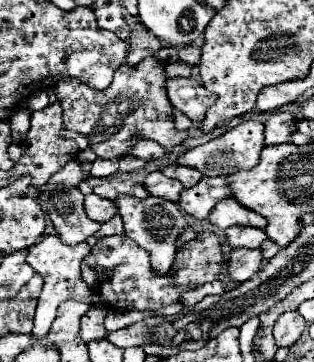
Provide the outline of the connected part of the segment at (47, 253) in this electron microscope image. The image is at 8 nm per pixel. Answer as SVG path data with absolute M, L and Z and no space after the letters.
M43 235L41 241L33 247L29 247L29 255L27 255L27 263L43 277L43 291L39 295L39 303L37 303L37 313L35 313L35 325L33 325L33 335L35 337L45 337L51 329L51 323L55 319L55 311L57 307L69 299L75 299L79 302L87 302L92 304L94 299L91 287L87 287L87 283L81 277L81 261L85 259L85 255L91 251L91 247L87 243L69 247L65 243L61 243L61 239L57 235Z

